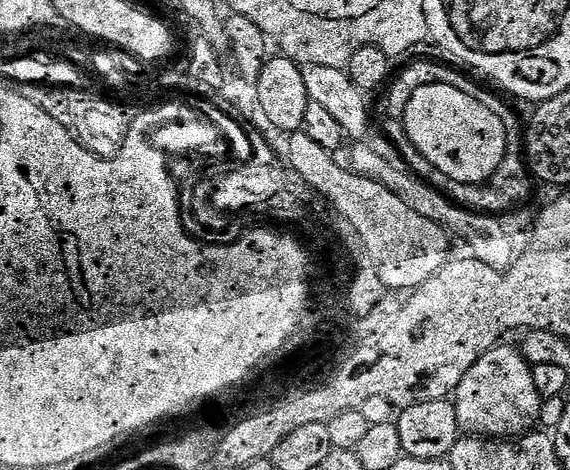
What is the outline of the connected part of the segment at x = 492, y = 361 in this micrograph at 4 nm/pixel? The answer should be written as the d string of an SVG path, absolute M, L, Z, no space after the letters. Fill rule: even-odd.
M498 347L479 358L454 393L455 421L460 432L468 436L489 439L519 437L530 432L541 415L543 398L532 366L517 351L510 355L510 365L505 365L502 351Z

